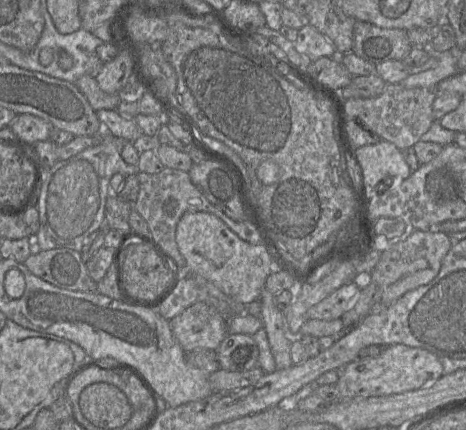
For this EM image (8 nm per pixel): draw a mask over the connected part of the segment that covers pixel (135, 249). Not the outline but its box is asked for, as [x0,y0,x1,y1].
[118,242,172,301]

